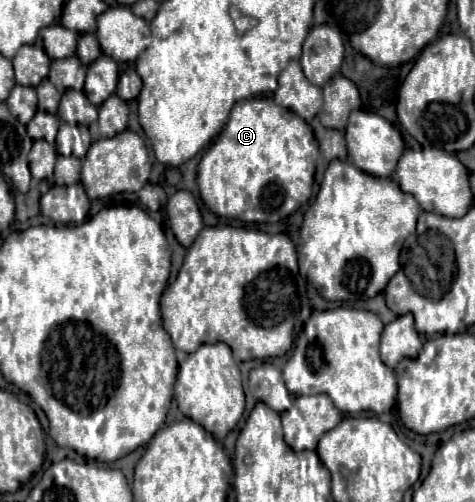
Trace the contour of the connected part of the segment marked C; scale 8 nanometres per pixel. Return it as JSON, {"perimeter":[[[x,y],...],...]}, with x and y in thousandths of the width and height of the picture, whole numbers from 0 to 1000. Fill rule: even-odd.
{"perimeter":[[[552,189],[531,193],[531,199],[505,199],[493,207],[463,275],[429,303],[417,327],[417,378],[429,406],[467,434],[501,434],[509,442],[585,442],[653,398],[665,315],[669,283],[657,255],[648,255],[627,227]]]}

